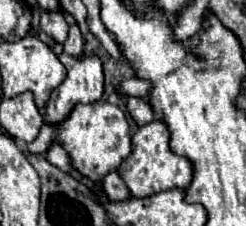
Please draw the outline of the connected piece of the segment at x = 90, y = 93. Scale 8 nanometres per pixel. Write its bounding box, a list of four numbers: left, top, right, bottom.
[44,54,104,126]

